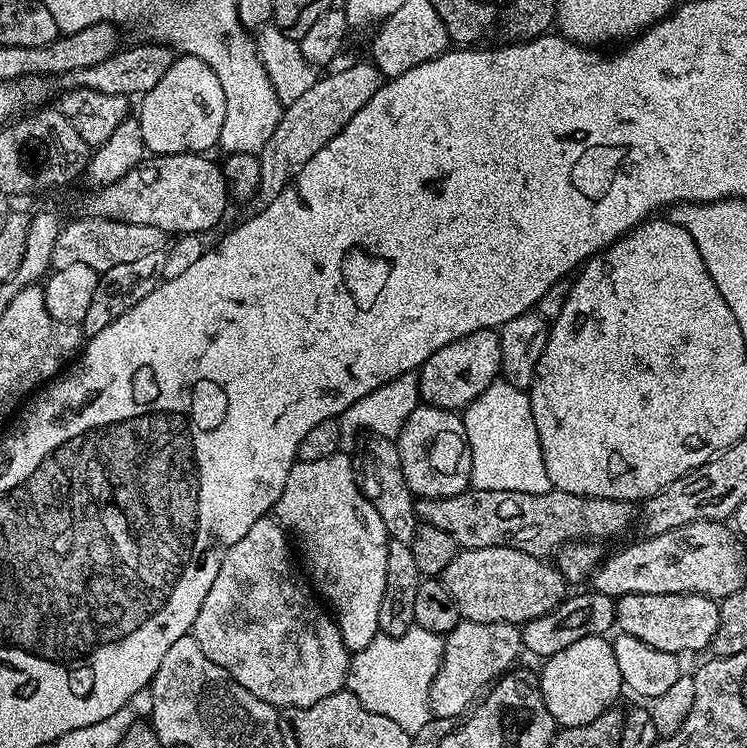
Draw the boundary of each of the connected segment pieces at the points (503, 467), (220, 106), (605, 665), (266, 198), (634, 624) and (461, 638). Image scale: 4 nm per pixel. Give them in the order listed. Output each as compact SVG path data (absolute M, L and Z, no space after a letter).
M497 378L477 400L463 409L462 419L472 451L471 487L482 490L514 490L522 494L546 494L553 491L550 474L546 474L546 462L542 462L542 446L538 442L538 430L534 426L534 414L525 389L515 388L507 380Z
M180 54L175 57L154 90L139 101L140 129L145 149L154 156L173 156L179 152L211 153L219 142L225 121L226 99L214 70L202 59Z
M603 635L584 637L571 643L558 654L545 659L542 666L544 669L538 672L540 693L546 702L546 710L550 710L560 728L586 726L586 722L594 722L598 714L617 703L616 699L624 688L612 640Z
M355 61L349 70L331 72L319 77L298 100L287 105L279 124L259 152L262 171L258 178L258 190L254 197L257 205L270 203L286 187L296 169L302 167L327 142L338 135L384 83L384 77L371 61Z
M626 594L616 603L615 627L623 635L638 638L646 646L677 654L700 652L711 645L718 630L720 606L709 596L698 594Z
M461 619L460 625L449 632L444 641L444 657L430 686L428 701L433 717L463 717L473 707L477 697L515 665L512 663L520 654L522 655L521 629L517 625Z

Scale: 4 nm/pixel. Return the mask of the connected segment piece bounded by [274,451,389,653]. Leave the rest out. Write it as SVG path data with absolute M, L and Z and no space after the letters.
M342 451L330 458L318 458L318 462L297 459L274 509L275 519L290 534L299 555L304 555L303 567L306 572L308 567L307 575L315 591L330 605L349 653L370 646L380 632L378 610L382 607L382 594L386 594L389 541L378 510L360 488L352 459Z

